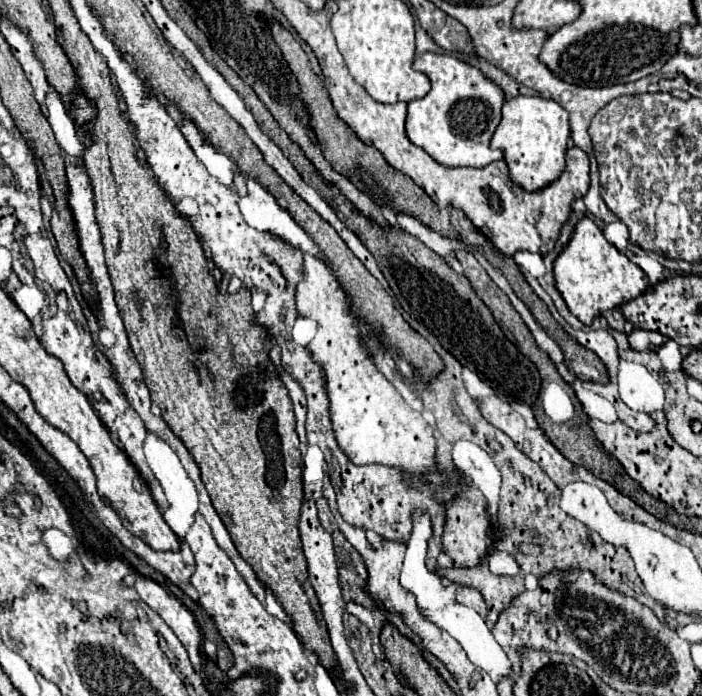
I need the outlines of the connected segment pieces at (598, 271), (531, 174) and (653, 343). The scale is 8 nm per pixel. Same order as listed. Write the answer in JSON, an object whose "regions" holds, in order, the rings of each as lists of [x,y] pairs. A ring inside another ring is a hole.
{"regions":[[[[582,217],[576,223],[574,233],[564,245],[562,253],[556,257],[552,271],[556,289],[564,297],[570,313],[588,327],[592,325],[594,317],[604,311],[612,311],[614,307],[628,303],[630,299],[636,299],[648,287],[646,273],[626,255],[618,253],[618,249],[606,241],[600,227],[588,217]]],[[[518,95],[504,103],[502,121],[494,133],[490,147],[498,147],[504,151],[504,159],[508,163],[510,177],[514,179],[514,183],[524,187],[526,191],[536,191],[558,179],[558,175],[564,171],[568,141],[570,141],[570,119],[566,109],[562,109],[554,99],[544,99],[542,95]]],[[[634,329],[634,331],[628,335],[630,349],[634,349],[634,351],[658,349],[664,341],[668,341],[664,335],[660,335],[660,333],[656,333],[656,331],[646,331],[646,329]]]]}

